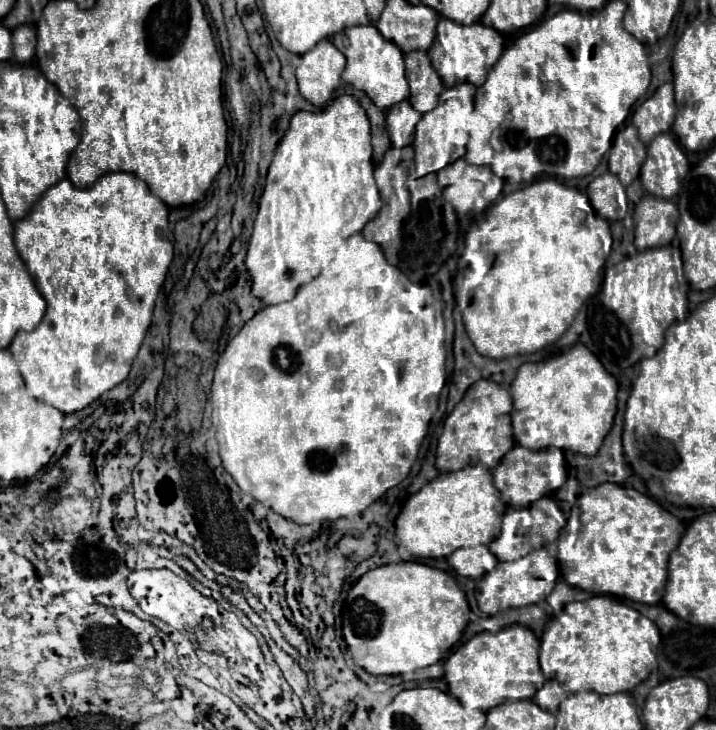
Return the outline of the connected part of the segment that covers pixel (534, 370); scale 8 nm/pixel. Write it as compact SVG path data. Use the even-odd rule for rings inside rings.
M582 343L544 362L525 362L510 387L514 399L512 427L520 447L540 451L546 447L596 455L617 412L618 383L606 373Z

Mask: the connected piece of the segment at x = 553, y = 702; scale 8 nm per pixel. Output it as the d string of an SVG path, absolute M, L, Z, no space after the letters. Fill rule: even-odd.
M546 681L544 687L536 693L534 701L544 709L544 711L550 711L550 713L556 713L558 711L558 705L560 701L566 697L564 689L556 683L556 681Z

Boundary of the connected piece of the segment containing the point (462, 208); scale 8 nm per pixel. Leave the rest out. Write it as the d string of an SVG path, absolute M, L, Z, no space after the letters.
M464 159L437 172L442 197L452 203L456 213L483 213L503 190L504 181L492 173L490 167L476 167Z

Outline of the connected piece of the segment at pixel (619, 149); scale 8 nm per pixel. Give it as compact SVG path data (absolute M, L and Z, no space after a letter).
M628 125L614 137L608 157L608 167L622 181L622 185L630 185L640 173L644 155L646 147L642 149L642 141L638 139L636 127Z

